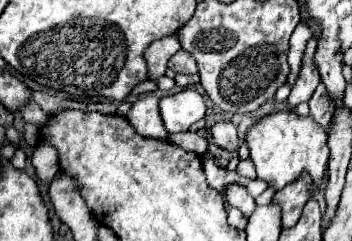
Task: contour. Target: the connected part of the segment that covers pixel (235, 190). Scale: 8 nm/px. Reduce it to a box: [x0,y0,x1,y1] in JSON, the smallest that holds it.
[224,184,256,216]

